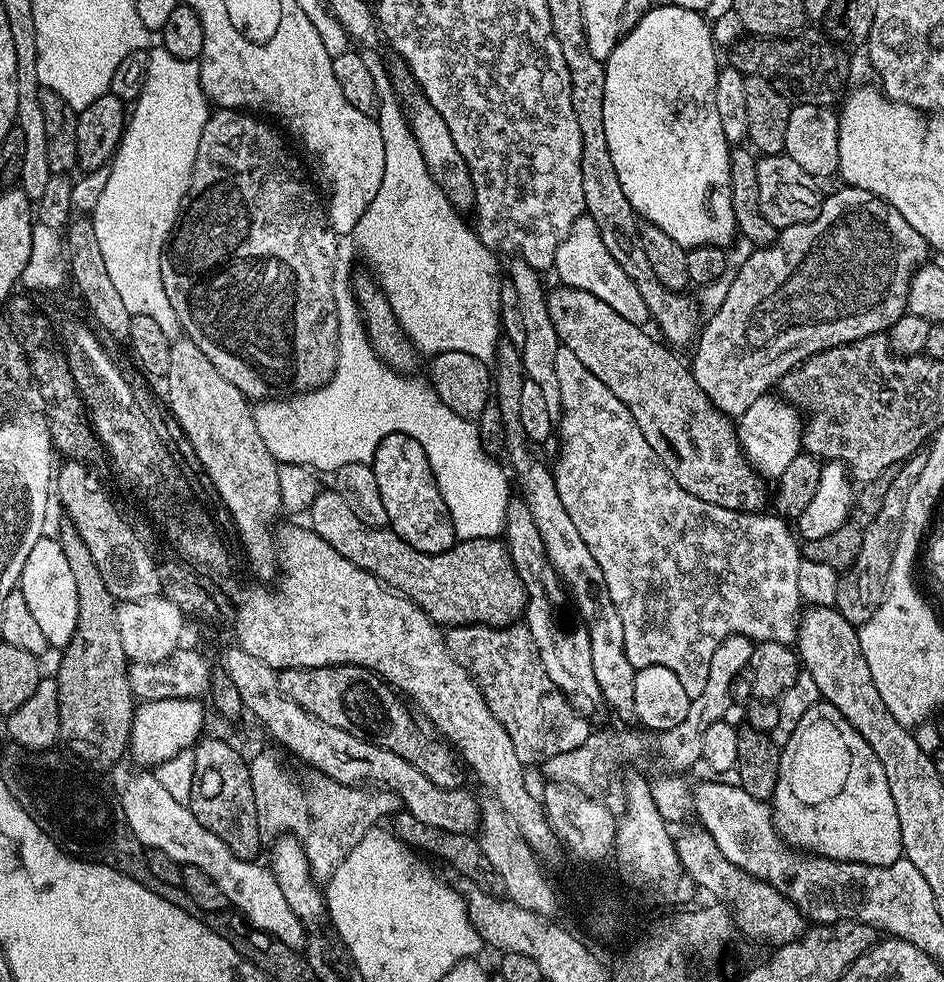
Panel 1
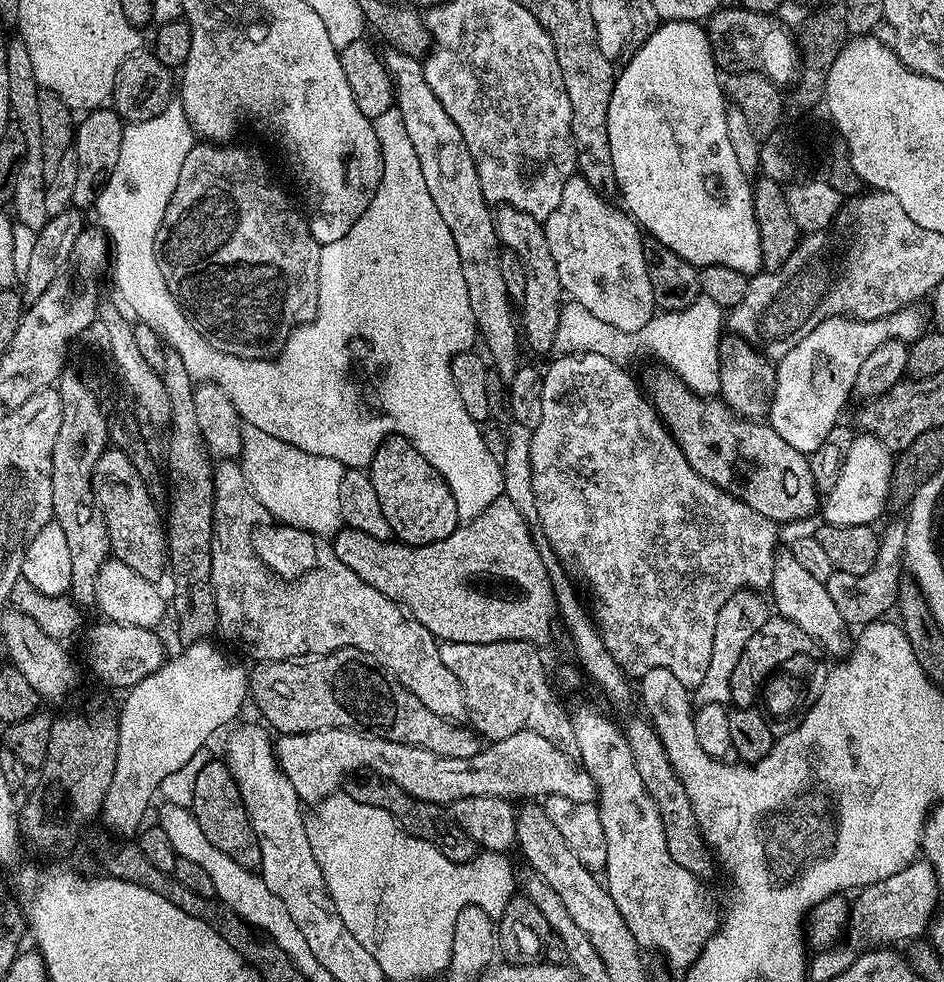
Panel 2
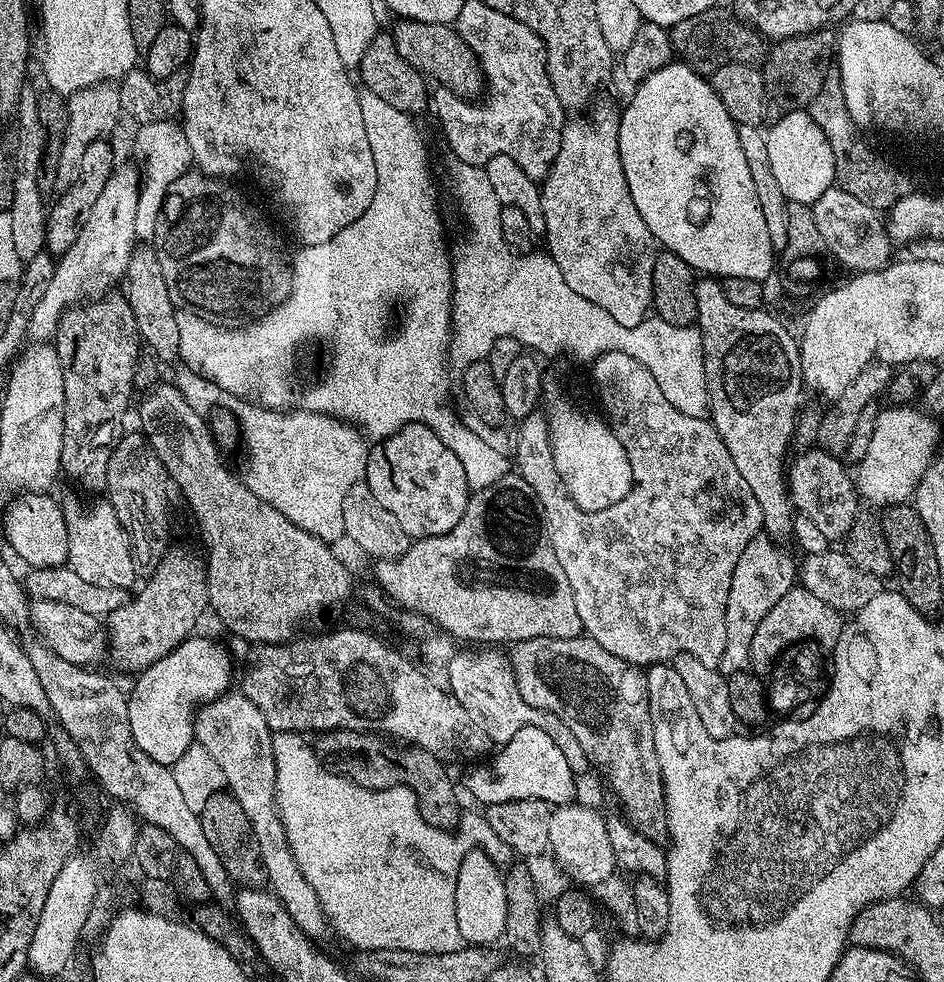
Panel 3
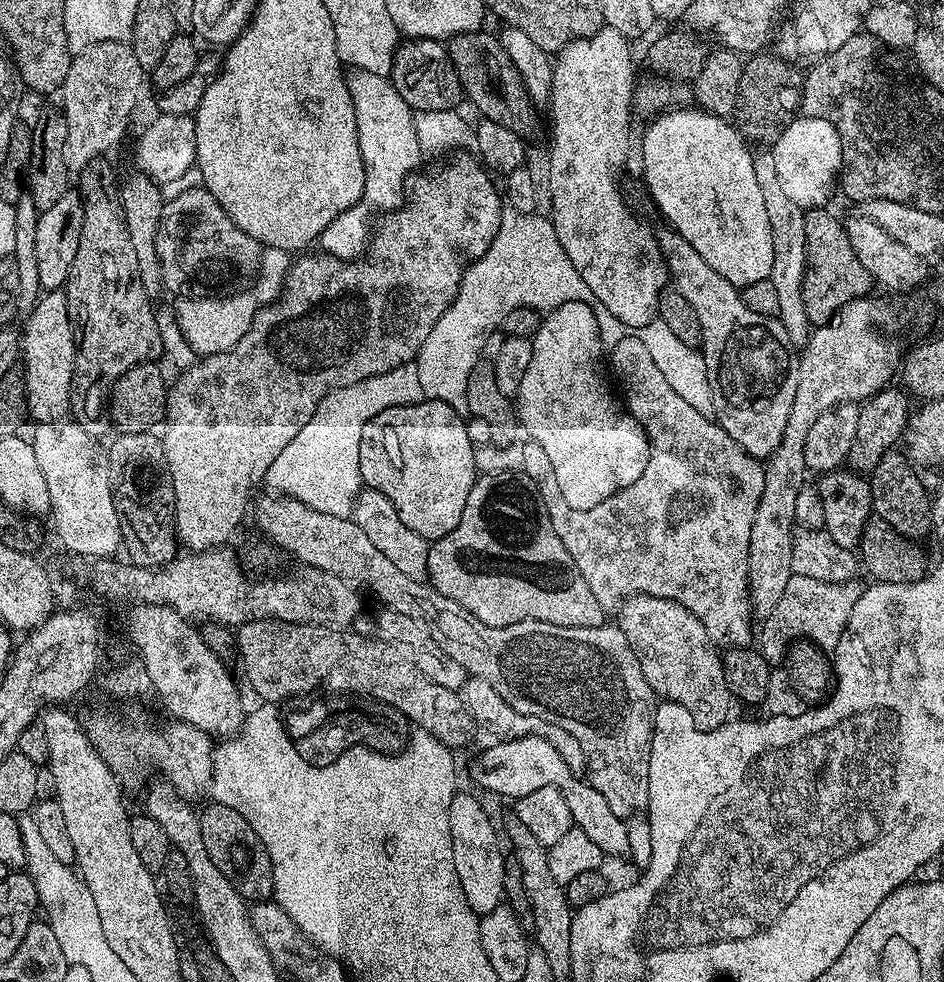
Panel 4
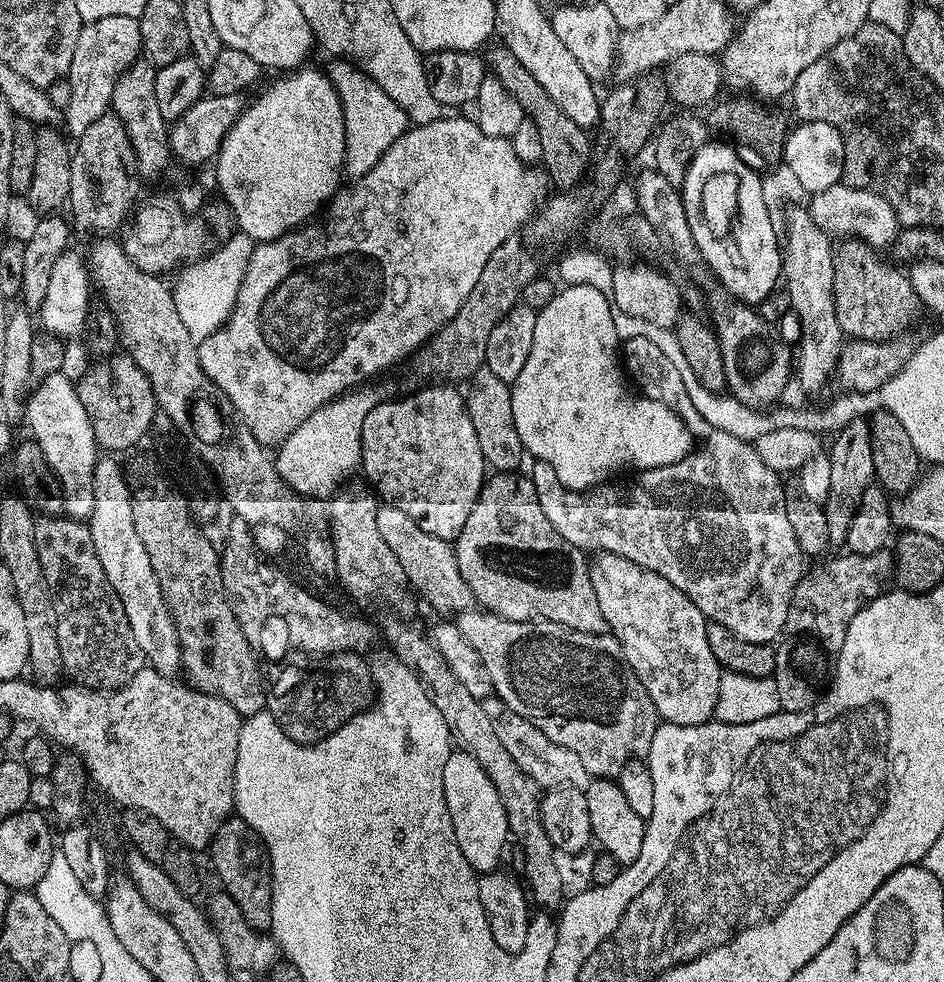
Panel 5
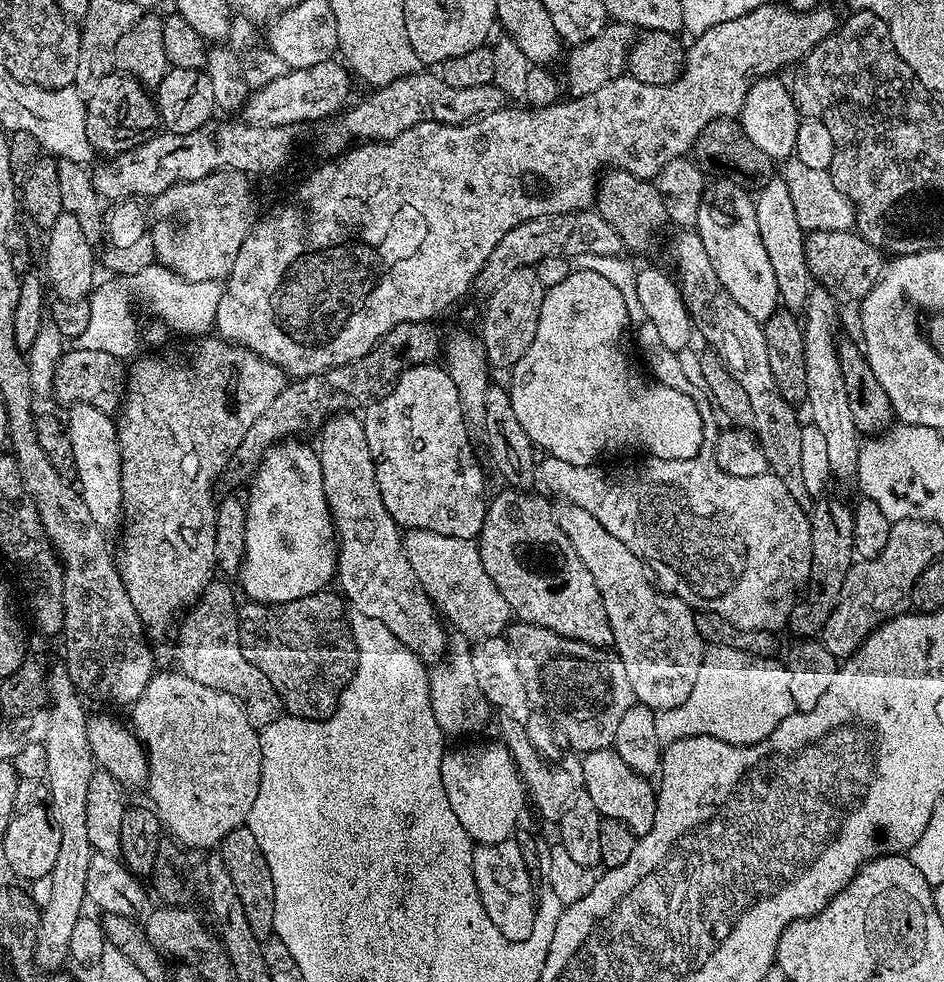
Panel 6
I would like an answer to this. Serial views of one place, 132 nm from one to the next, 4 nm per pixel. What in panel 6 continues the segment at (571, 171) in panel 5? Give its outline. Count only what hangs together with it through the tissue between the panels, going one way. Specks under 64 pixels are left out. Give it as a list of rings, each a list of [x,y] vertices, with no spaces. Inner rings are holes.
[[[621,168],[605,171],[599,177],[594,201],[598,212],[616,231],[621,245],[632,252],[644,252],[656,240],[656,235],[669,223],[666,206],[662,206],[662,194],[652,180],[643,180]]]

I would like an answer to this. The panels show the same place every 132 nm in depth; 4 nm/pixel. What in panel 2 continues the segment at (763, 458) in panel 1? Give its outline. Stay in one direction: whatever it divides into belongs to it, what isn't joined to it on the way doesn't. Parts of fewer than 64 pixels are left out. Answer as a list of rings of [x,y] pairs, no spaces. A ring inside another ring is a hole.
[[[909,306],[899,308],[894,314],[883,316],[877,320],[854,320],[850,316],[832,316],[826,322],[814,326],[794,350],[790,350],[784,356],[779,357],[775,365],[776,385],[772,391],[772,402],[766,413],[767,423],[786,442],[786,446],[794,446],[794,450],[805,454],[811,454],[818,450],[830,430],[838,425],[841,419],[840,411],[848,404],[848,396],[853,395],[852,387],[858,378],[858,370],[862,370],[862,362],[870,358],[870,354],[882,342],[887,340],[903,340],[911,342],[917,340],[926,330],[926,320],[920,317],[919,307]]]

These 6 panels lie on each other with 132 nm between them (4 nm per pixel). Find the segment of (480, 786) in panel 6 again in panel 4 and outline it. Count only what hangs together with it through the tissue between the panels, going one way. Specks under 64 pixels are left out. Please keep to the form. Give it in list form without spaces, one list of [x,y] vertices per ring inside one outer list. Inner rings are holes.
[[[464,790],[457,791],[450,804],[450,838],[454,854],[454,870],[473,912],[483,914],[494,910],[505,899],[503,872],[505,853],[500,852],[500,840],[488,812]]]

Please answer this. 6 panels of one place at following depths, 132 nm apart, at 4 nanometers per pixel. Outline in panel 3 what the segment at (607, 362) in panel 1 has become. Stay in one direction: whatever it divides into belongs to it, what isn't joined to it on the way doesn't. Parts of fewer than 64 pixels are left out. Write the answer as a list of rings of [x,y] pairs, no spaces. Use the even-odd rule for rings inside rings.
[[[812,446],[800,450],[796,461],[793,464],[791,461],[786,468],[786,483],[793,509],[799,515],[810,518],[810,522],[816,523],[818,530],[826,534],[829,542],[843,541],[858,515],[858,493],[854,476],[849,469],[848,472],[844,469],[845,461],[840,459],[839,455]]]

